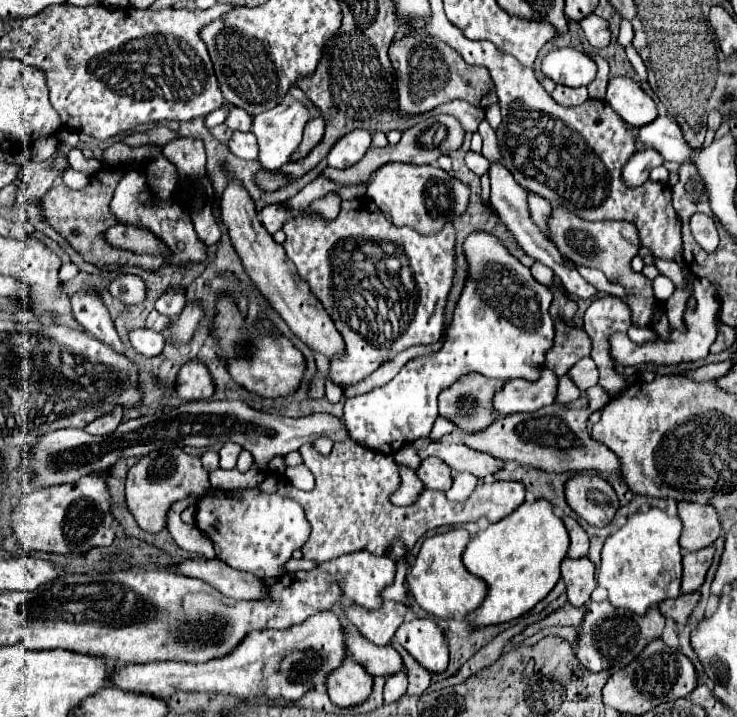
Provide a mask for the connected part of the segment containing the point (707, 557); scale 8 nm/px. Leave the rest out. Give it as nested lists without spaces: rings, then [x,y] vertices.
[[[714,546],[684,554],[684,558],[682,558],[682,586],[680,586],[682,594],[690,594],[702,586],[706,570],[712,564],[712,556],[714,556]]]

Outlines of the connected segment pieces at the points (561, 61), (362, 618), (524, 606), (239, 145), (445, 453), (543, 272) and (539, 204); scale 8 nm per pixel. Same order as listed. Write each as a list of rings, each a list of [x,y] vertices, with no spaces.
[[[554,48],[554,50],[550,50],[542,58],[542,62],[540,62],[540,76],[550,78],[554,84],[580,88],[580,86],[588,86],[594,80],[596,64],[584,52],[578,52],[576,48]]]
[[[382,602],[378,610],[368,610],[358,604],[348,604],[344,608],[344,614],[366,640],[376,646],[386,646],[398,626],[404,622],[406,606],[398,602]]]
[[[546,500],[524,502],[510,516],[478,532],[462,554],[464,568],[488,586],[484,602],[474,610],[470,628],[504,624],[530,612],[560,580],[560,562],[568,550],[568,532]]]
[[[234,132],[228,142],[228,148],[238,158],[244,158],[244,160],[258,158],[258,142],[254,140],[252,132]]]
[[[444,438],[442,442],[416,440],[414,446],[418,448],[418,456],[422,460],[436,456],[436,458],[444,460],[456,474],[470,472],[476,478],[488,478],[494,472],[504,468],[502,460],[496,460],[496,458],[486,456],[482,452],[474,452],[472,448],[466,448],[464,444],[456,444],[452,438]]]
[[[534,262],[534,266],[530,268],[530,272],[532,272],[532,276],[534,276],[540,284],[552,286],[552,276],[554,276],[554,272],[552,272],[548,266],[544,266],[544,264],[540,264],[540,262]]]
[[[530,194],[528,196],[528,204],[530,204],[530,212],[532,212],[532,220],[544,230],[544,234],[548,234],[546,232],[546,216],[550,216],[550,202],[548,200],[542,200],[540,196],[534,196],[534,194]]]

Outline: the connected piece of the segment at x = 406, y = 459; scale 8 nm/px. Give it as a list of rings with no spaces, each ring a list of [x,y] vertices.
[[[410,444],[394,454],[394,462],[396,462],[398,466],[406,466],[406,468],[410,468],[410,470],[414,470],[414,472],[420,468],[420,464],[416,464],[416,450],[414,450],[414,446],[410,446]]]

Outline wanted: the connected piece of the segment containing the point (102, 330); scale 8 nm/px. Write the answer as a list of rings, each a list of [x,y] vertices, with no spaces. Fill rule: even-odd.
[[[94,290],[72,296],[72,316],[96,340],[108,344],[116,352],[126,350],[106,306],[102,304],[102,298]]]

